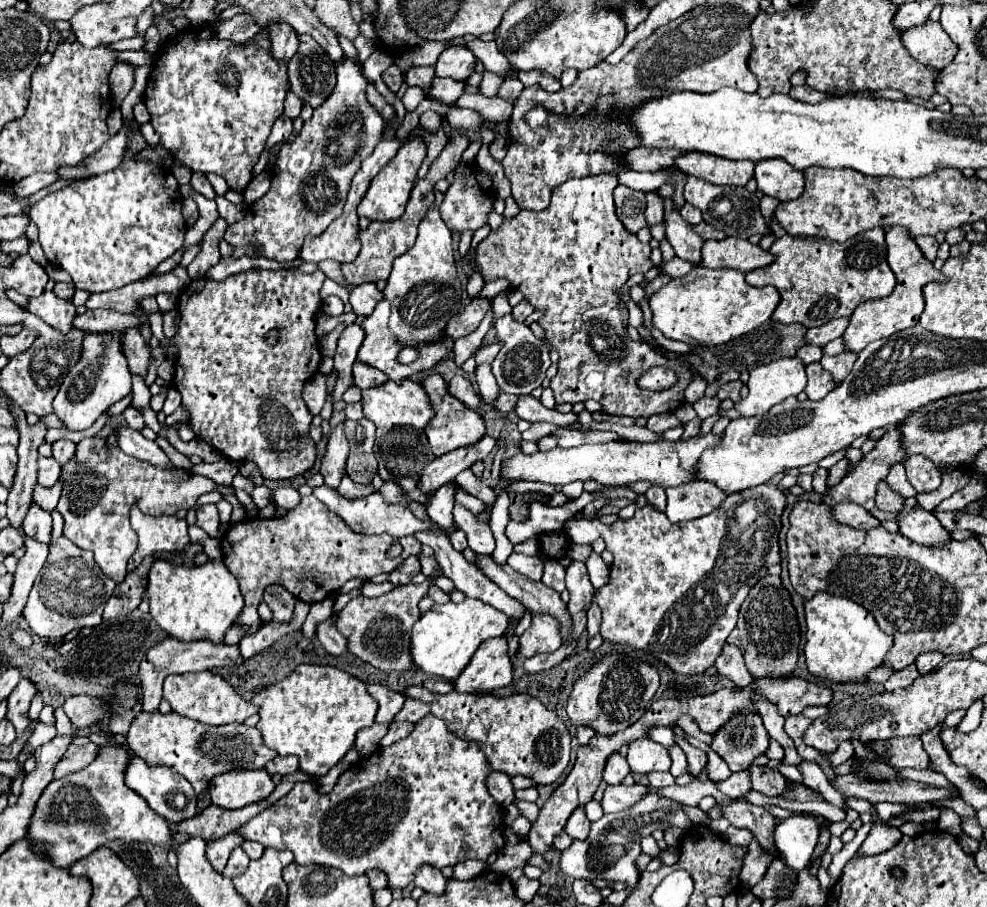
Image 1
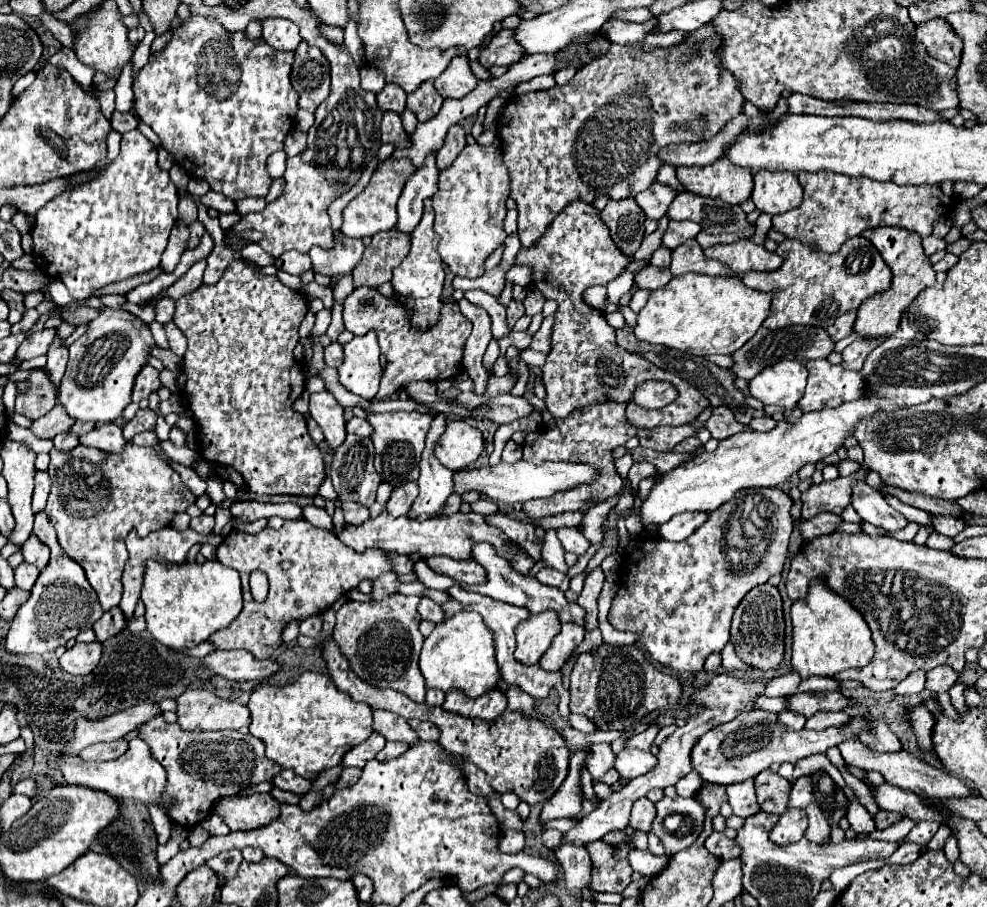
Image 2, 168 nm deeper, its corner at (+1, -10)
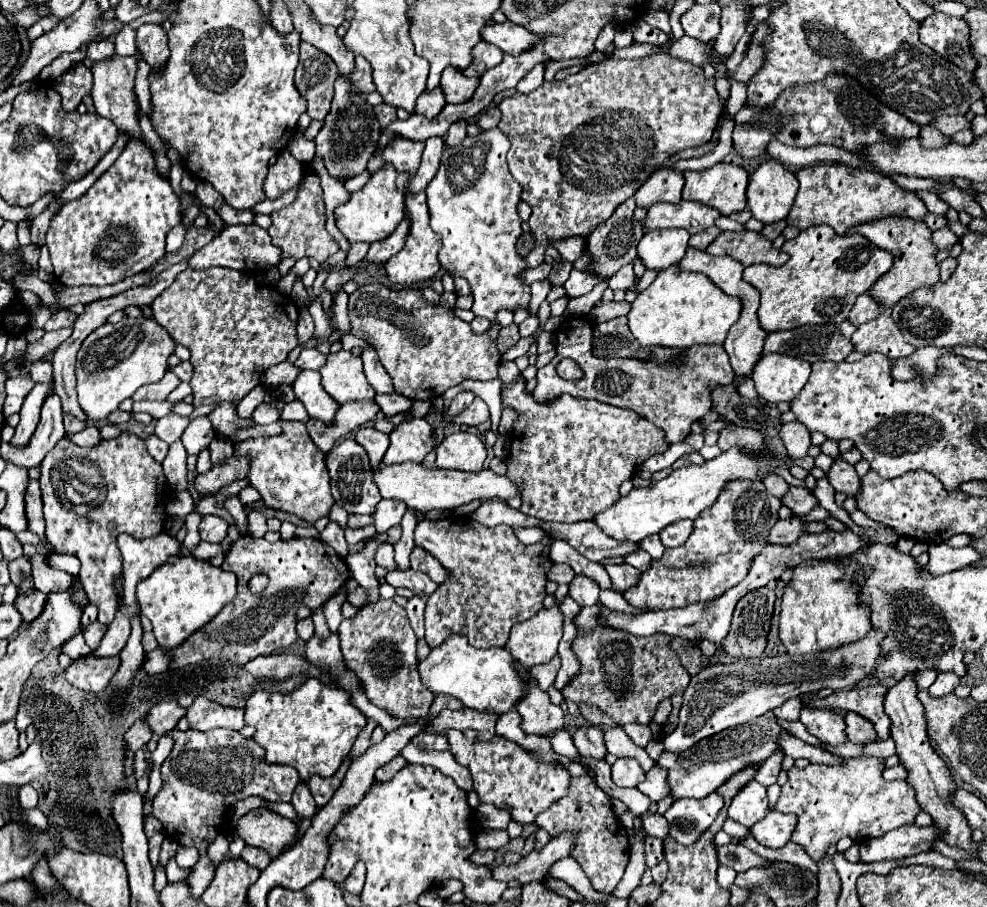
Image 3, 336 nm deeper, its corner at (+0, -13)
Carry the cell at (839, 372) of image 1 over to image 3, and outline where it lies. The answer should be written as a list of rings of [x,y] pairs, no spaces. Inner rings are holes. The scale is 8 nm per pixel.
[[[889,312],[879,314],[869,324],[861,324],[851,336],[851,340],[853,340],[855,352],[861,352],[861,354],[879,352],[889,358],[897,358],[897,356],[909,356],[909,352],[915,350],[913,346],[903,342],[901,330],[893,324],[893,318]]]

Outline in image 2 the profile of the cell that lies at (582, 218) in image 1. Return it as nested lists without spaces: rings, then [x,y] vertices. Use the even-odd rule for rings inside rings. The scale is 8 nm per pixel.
[[[574,201],[572,205],[568,205],[556,217],[556,221],[548,227],[548,233],[544,237],[540,237],[540,241],[532,249],[526,249],[526,251],[522,249],[518,253],[516,263],[518,265],[530,265],[534,269],[532,285],[538,291],[542,291],[546,295],[546,299],[554,299],[558,303],[556,321],[554,321],[554,327],[552,327],[552,351],[548,353],[546,363],[542,365],[542,381],[544,381],[544,387],[546,387],[544,403],[546,403],[546,409],[556,419],[568,417],[572,413],[572,409],[578,409],[580,405],[594,405],[594,403],[616,401],[616,403],[626,403],[626,415],[638,427],[648,427],[648,429],[656,427],[656,425],[674,425],[674,427],[678,427],[678,425],[686,425],[686,423],[694,421],[708,407],[708,399],[698,389],[690,387],[684,379],[680,379],[678,375],[668,373],[664,369],[658,369],[656,365],[652,365],[644,357],[620,349],[616,345],[614,329],[606,323],[604,313],[596,311],[594,307],[584,303],[582,293],[588,287],[592,287],[592,285],[606,285],[608,281],[618,277],[630,261],[632,261],[632,257],[624,257],[618,251],[618,247],[614,245],[614,241],[610,239],[610,229],[600,221],[600,215],[594,211],[594,207],[584,203],[584,201]],[[666,377],[678,389],[676,401],[672,401],[670,405],[666,405],[662,409],[644,409],[644,407],[634,403],[634,391],[636,391],[636,387],[640,383],[644,383],[644,381],[666,381]]]

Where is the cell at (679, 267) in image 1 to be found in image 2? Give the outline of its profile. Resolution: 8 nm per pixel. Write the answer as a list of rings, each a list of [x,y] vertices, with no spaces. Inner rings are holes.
[[[648,263],[646,267],[642,267],[634,275],[634,285],[638,289],[650,289],[650,291],[654,291],[654,289],[664,287],[670,279],[672,279],[670,269],[660,269],[660,267],[654,267],[654,265]]]

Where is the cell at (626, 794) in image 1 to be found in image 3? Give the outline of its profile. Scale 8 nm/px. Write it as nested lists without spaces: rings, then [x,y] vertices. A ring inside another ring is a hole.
[[[645,812],[643,814],[643,828],[649,836],[657,836],[657,838],[665,838],[667,836],[667,820],[657,814],[657,812]]]

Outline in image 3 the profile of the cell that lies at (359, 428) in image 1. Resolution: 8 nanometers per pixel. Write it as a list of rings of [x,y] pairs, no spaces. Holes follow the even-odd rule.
[[[343,440],[325,456],[325,464],[331,474],[331,492],[335,504],[345,508],[349,514],[373,514],[377,502],[381,500],[381,494],[373,480],[375,472],[369,464],[369,456],[365,448],[361,448],[361,444],[357,444],[355,440]]]

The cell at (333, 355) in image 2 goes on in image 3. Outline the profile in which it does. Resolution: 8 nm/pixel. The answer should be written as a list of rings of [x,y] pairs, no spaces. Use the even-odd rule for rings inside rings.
[[[311,348],[311,350],[301,352],[301,356],[297,358],[295,366],[307,368],[307,370],[321,370],[325,366],[325,360],[327,360],[325,354],[321,354],[317,348]]]

